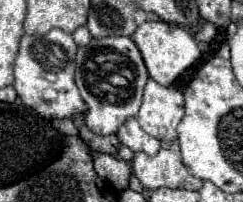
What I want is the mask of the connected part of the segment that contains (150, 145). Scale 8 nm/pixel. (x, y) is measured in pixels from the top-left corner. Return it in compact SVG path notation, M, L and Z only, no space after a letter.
M134 117L128 119L124 125L120 125L120 129L118 129L116 135L120 137L120 143L126 145L126 147L130 147L134 153L144 151L146 155L154 155L154 153L158 153L158 149L160 149L160 141L154 139L154 137L150 137L150 135L140 127L140 123L138 123Z

